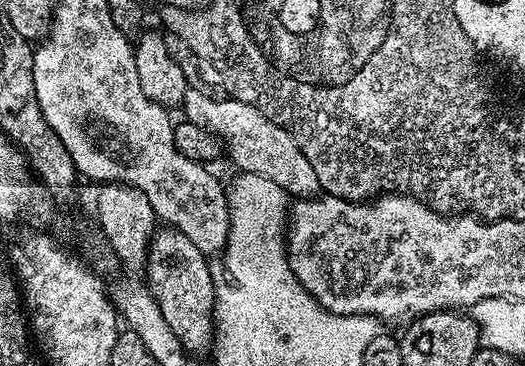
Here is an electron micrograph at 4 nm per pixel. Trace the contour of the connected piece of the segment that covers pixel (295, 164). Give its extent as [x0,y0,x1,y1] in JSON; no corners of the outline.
[184,95,320,201]

